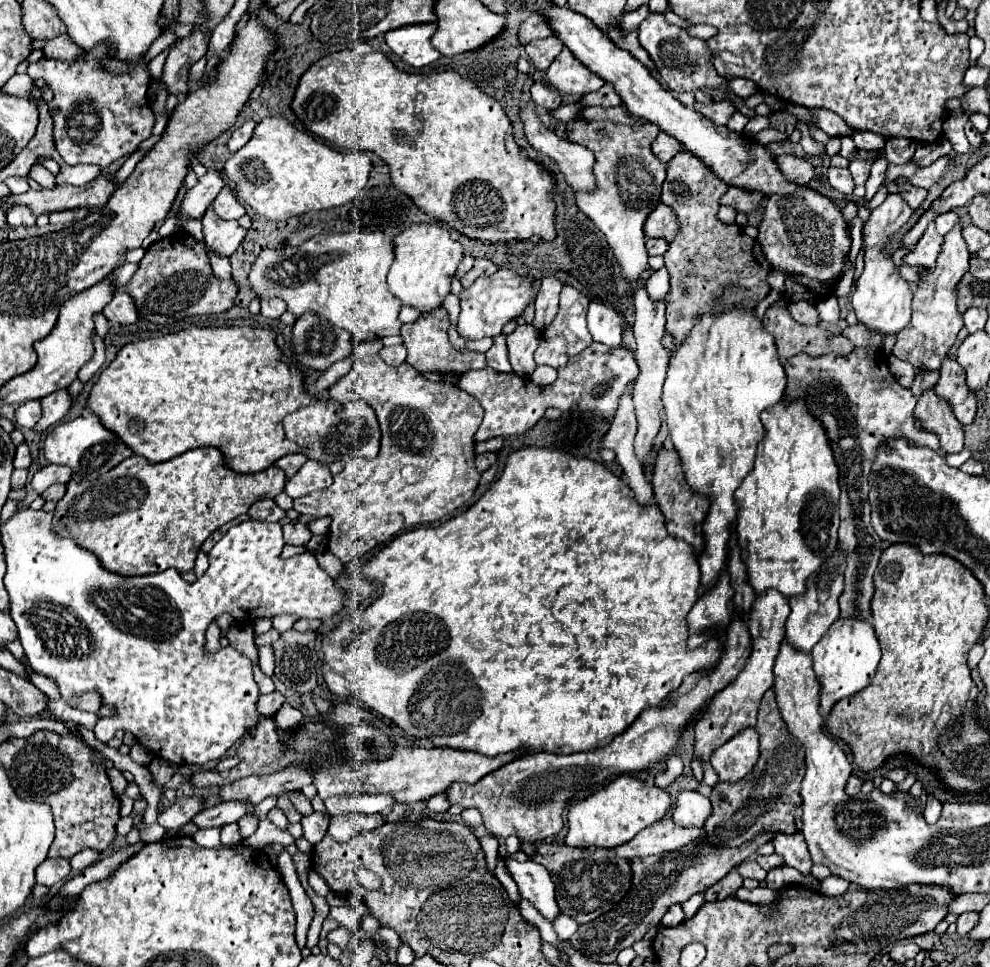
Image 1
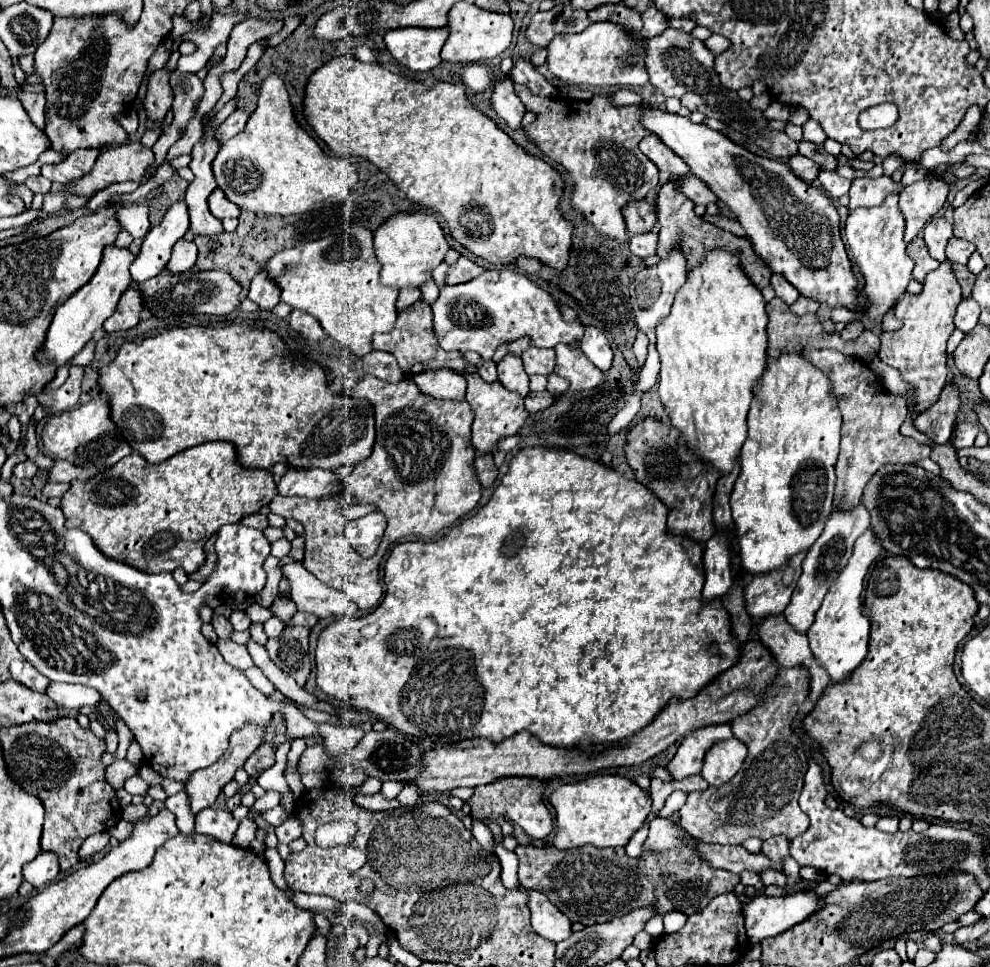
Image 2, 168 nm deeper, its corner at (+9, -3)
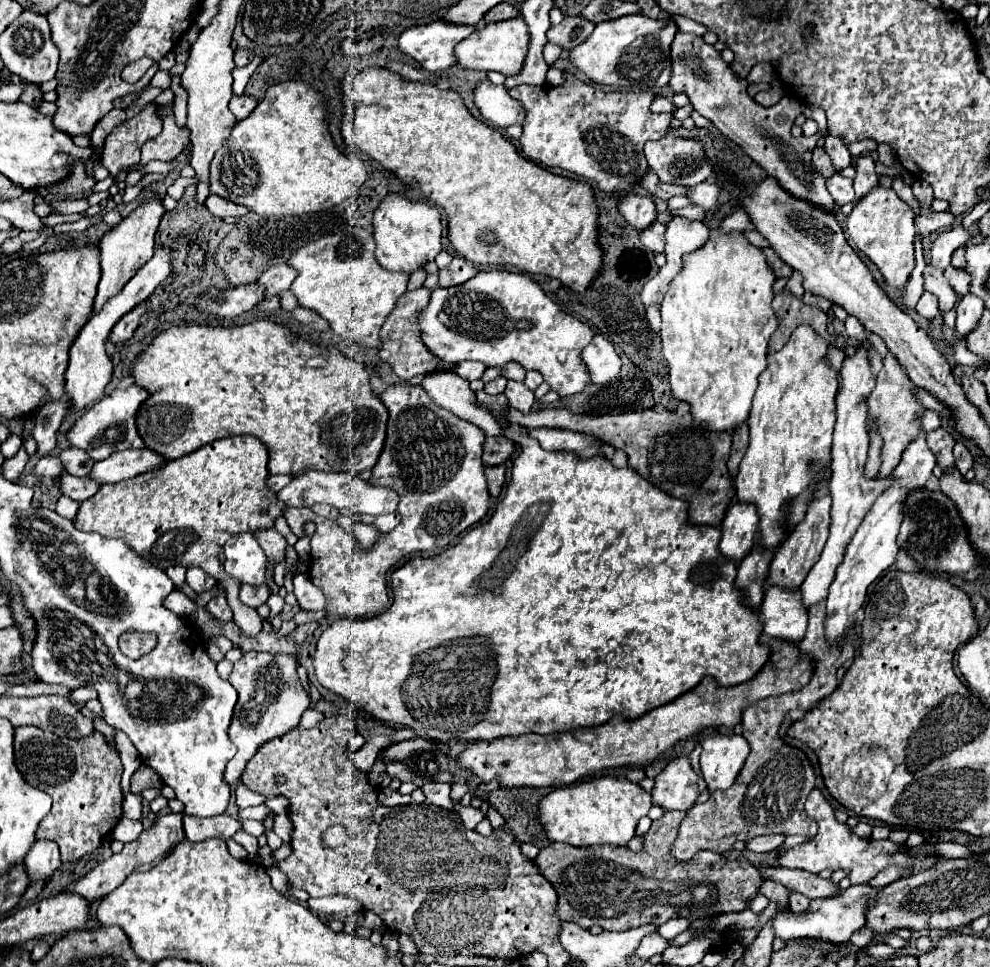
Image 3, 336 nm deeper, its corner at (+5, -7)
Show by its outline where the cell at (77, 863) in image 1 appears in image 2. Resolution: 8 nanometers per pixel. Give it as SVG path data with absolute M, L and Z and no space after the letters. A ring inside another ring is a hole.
M107 831L97 833L97 835L91 835L91 837L85 839L85 843L81 845L81 849L79 849L79 859L83 861L83 859L95 855L95 853L101 851L107 843L109 843L109 833L107 833Z

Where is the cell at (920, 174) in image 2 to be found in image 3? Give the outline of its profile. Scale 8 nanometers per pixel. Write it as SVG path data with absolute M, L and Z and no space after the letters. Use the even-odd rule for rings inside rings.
M877 185L863 199L859 199L847 217L847 233L853 245L865 253L883 273L891 287L905 287L915 267L913 241L915 241L915 213L903 203L891 187Z

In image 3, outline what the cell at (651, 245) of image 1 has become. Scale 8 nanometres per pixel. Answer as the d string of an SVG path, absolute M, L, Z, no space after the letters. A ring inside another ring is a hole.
M653 221L651 227L641 231L641 243L651 249L653 253L661 253L665 247L665 225L659 221Z

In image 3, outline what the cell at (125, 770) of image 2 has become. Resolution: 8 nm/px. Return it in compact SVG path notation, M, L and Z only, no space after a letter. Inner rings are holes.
M141 765L141 767L137 769L137 773L131 777L131 791L133 791L133 793L141 793L141 791L151 789L151 787L161 789L161 787L163 787L163 781L161 781L161 777L159 777L153 769Z

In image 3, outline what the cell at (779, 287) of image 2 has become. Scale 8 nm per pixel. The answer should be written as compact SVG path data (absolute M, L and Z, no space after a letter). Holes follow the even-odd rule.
M795 271L791 277L789 277L789 283L787 283L787 289L791 289L793 291L793 295L797 295L797 297L803 297L803 277L801 277L801 273L799 271Z

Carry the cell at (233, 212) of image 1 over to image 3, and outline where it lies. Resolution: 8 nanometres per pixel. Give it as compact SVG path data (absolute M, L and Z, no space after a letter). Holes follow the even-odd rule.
M209 195L207 201L205 201L205 207L215 215L215 217L241 217L245 213L249 213L249 207L243 207L243 205L237 205L229 199L223 199L219 195Z

